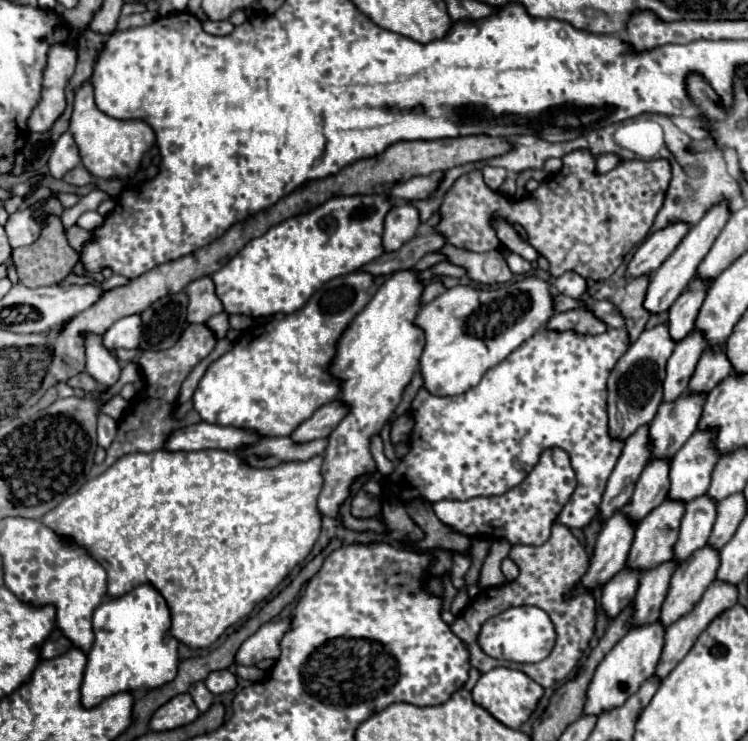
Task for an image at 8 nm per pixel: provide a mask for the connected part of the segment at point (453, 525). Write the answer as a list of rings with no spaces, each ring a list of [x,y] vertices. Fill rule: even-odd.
[[[546,449],[530,471],[530,475],[514,489],[496,497],[476,497],[470,501],[438,501],[434,503],[436,517],[460,535],[476,539],[508,539],[512,545],[542,545],[550,537],[550,527],[562,507],[576,489],[576,475],[570,467],[568,453],[562,449]]]

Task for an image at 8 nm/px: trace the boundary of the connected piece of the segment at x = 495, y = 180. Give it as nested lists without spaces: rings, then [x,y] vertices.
[[[490,165],[482,167],[482,175],[484,175],[486,185],[488,185],[492,191],[498,191],[500,185],[504,183],[504,179],[506,179],[506,171],[504,171],[504,169],[500,169],[500,167],[490,167]]]

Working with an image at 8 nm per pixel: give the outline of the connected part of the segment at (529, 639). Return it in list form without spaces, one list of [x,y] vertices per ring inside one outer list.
[[[512,607],[497,617],[488,619],[478,633],[480,649],[488,656],[500,659],[500,661],[536,663],[550,655],[554,643],[556,643],[554,623],[550,621],[548,613],[538,607]]]

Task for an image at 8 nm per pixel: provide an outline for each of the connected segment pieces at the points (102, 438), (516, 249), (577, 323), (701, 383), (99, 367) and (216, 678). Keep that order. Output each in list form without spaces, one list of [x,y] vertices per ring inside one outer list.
[[[102,415],[98,421],[98,445],[102,449],[108,449],[114,435],[116,435],[116,421],[108,415]]]
[[[492,217],[490,223],[494,225],[500,243],[502,243],[508,251],[522,255],[522,257],[528,259],[528,261],[536,261],[536,259],[538,259],[538,251],[536,251],[528,241],[524,241],[524,239],[514,231],[514,227],[512,227],[510,223],[506,223],[506,221],[500,219],[500,217]]]
[[[578,307],[578,309],[554,313],[554,317],[548,321],[546,327],[554,329],[554,331],[574,329],[578,333],[592,333],[592,335],[606,331],[606,323],[600,321],[588,307]]]
[[[708,347],[698,361],[698,367],[694,371],[694,377],[692,377],[688,389],[694,393],[698,393],[698,391],[708,393],[730,373],[732,373],[732,365],[726,357],[726,349],[724,347],[720,347],[720,349]]]
[[[82,333],[86,353],[86,373],[90,373],[100,385],[110,387],[120,377],[118,359],[102,345],[102,335]]]
[[[228,669],[224,671],[214,671],[206,677],[206,687],[214,693],[214,695],[220,695],[220,693],[228,693],[236,687],[236,675],[230,673]]]

